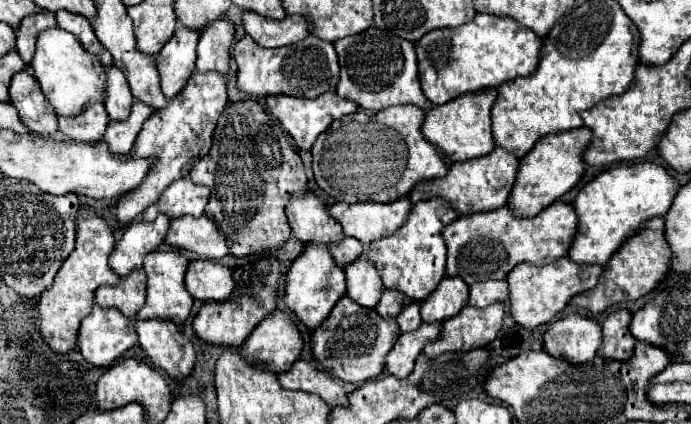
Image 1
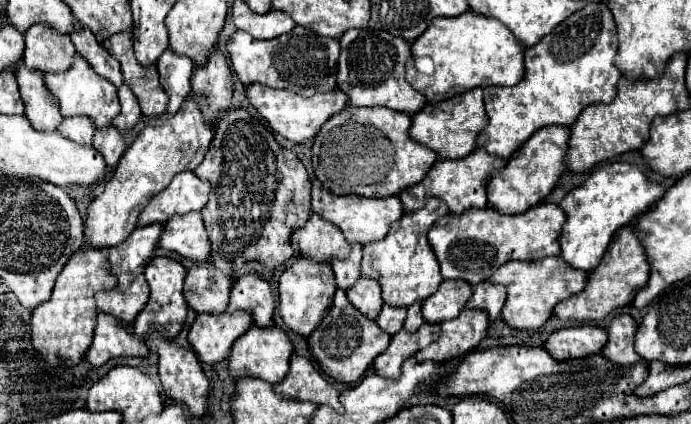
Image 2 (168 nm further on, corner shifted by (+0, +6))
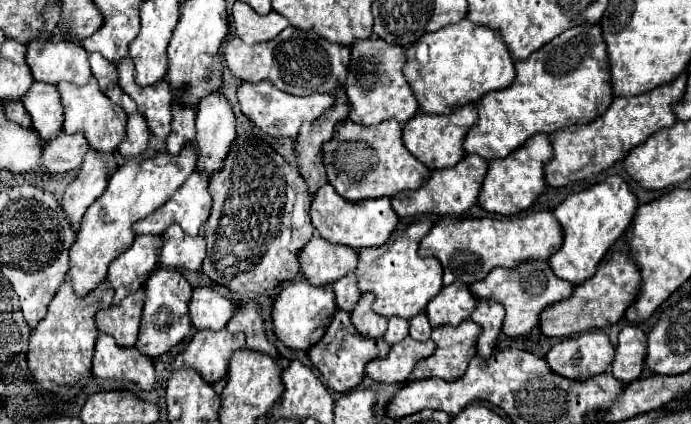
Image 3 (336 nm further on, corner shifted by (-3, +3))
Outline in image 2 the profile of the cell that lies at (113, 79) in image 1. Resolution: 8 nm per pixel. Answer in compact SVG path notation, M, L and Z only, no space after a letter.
M125 84L117 90L117 96L119 96L119 102L121 102L121 112L113 118L113 126L127 132L129 128L133 128L137 124L137 120L141 116L141 108L139 108L135 94Z

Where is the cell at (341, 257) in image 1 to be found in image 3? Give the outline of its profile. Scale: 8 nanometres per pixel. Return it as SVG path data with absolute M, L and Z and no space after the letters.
M348 273L346 277L338 279L336 283L332 283L332 289L336 293L336 305L338 309L344 309L344 311L352 311L352 307L356 307L358 299L360 299L360 291L356 287L356 277L354 273Z

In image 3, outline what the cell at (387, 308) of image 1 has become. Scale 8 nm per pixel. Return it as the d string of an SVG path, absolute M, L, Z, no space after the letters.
M390 317L388 319L388 331L384 335L384 341L388 341L388 345L396 345L404 337L408 337L408 321L406 319L400 319L400 317Z

